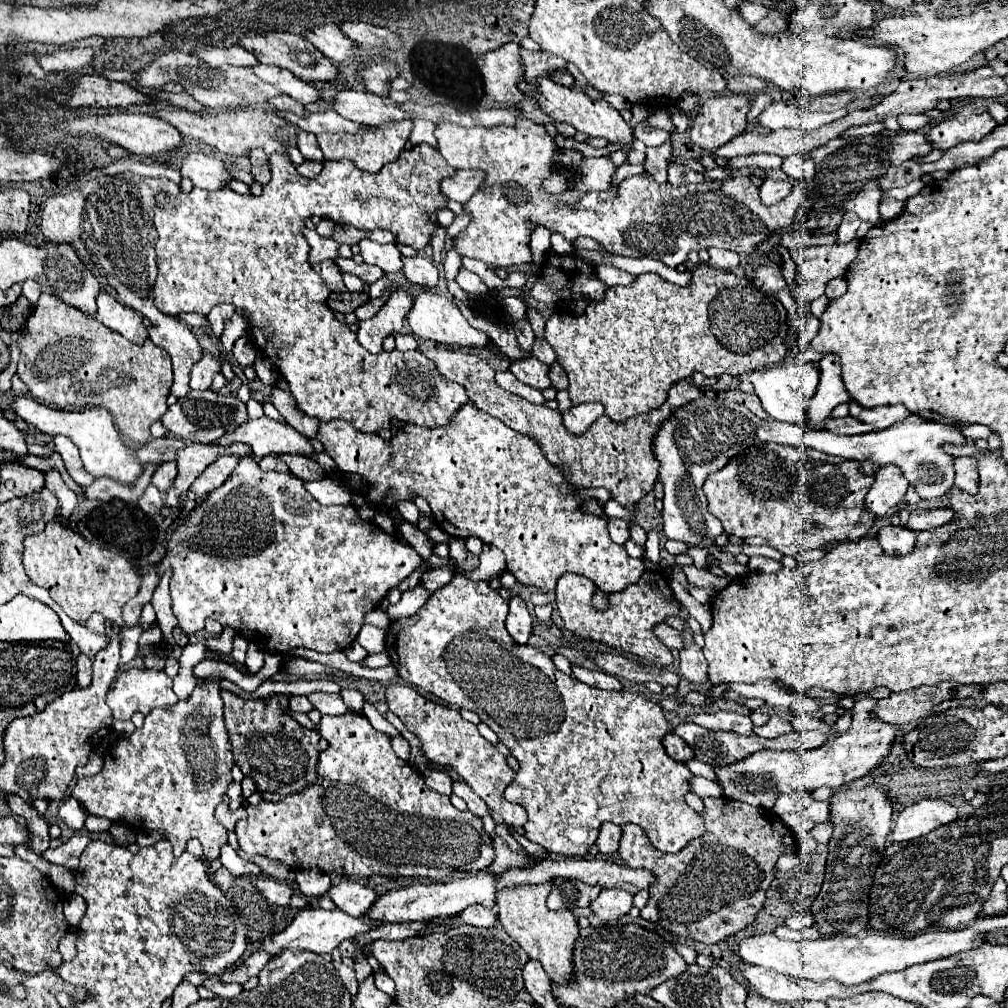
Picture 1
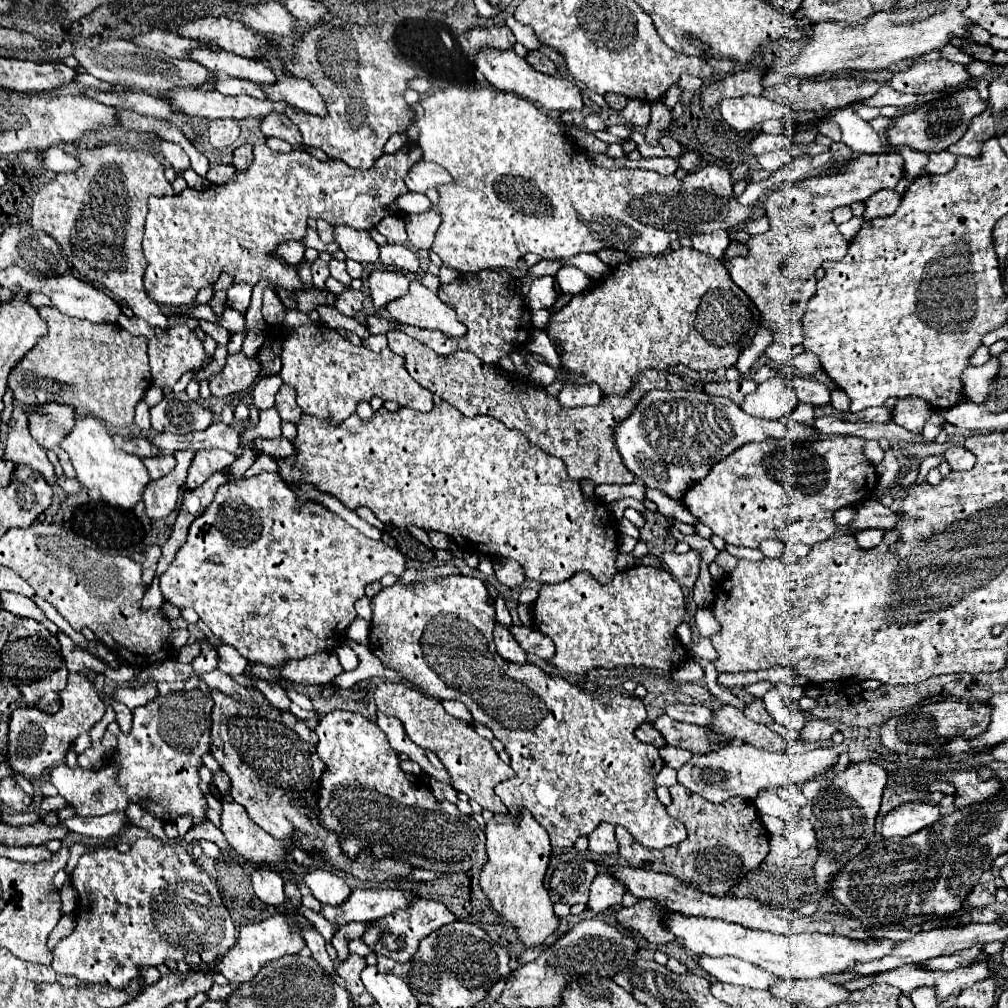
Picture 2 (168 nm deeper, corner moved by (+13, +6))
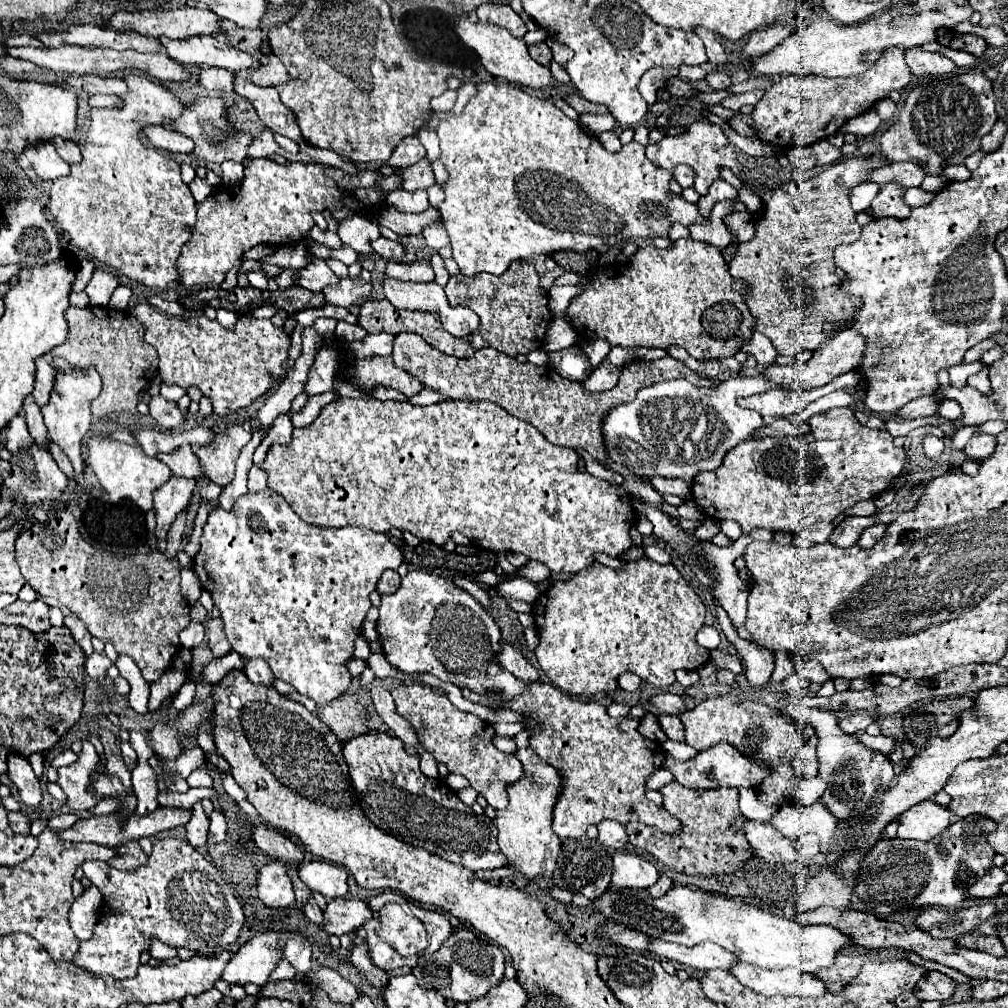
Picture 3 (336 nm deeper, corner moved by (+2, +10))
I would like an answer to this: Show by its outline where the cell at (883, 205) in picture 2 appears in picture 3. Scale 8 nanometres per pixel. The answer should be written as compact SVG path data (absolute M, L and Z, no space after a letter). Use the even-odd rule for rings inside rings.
M917 187L917 189L907 189L905 195L903 195L903 201L909 207L919 207L919 205L931 201L931 197L933 197L933 193L927 193L927 191L923 191L923 189Z

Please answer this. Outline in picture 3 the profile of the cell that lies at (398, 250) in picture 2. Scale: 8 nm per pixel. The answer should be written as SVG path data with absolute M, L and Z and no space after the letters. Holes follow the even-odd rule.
M379 237L375 243L373 243L373 249L387 261L395 259L395 261L401 261L405 257L405 247L397 241L389 241L385 237Z

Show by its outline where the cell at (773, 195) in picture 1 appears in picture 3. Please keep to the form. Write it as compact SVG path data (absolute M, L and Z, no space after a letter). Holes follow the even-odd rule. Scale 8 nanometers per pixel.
M887 49L883 57L865 73L855 77L817 77L817 75L785 75L779 83L771 85L763 99L755 105L751 115L737 113L729 125L751 139L761 139L777 147L805 147L811 145L817 165L831 165L841 157L827 137L835 135L841 125L885 99L891 91L901 91L911 81L911 71L903 59L901 49Z

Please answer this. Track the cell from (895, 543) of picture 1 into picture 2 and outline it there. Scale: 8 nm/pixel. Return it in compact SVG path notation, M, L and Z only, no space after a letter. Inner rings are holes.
M866 529L866 531L856 533L856 543L862 549L872 549L872 547L876 547L882 541L882 537L884 537L882 529Z

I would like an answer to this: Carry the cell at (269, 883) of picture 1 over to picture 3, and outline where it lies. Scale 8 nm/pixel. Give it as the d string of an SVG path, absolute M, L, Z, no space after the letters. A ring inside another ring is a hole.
M273 861L261 867L257 891L259 899L267 907L289 907L295 901L291 879L281 861Z

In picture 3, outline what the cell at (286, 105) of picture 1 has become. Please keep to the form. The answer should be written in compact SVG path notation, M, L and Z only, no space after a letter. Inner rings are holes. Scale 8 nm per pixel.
M201 69L199 83L213 93L223 93L223 95L235 93L235 75L231 75L225 69Z

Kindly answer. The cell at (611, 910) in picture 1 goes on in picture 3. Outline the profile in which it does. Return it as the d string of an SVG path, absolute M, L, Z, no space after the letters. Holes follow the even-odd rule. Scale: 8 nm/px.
M615 853L611 889L647 889L659 879L653 863L639 855Z

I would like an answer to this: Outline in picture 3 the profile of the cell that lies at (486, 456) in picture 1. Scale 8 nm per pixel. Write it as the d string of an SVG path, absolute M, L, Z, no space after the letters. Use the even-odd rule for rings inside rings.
M341 397L325 405L311 425L303 429L295 429L293 441L289 445L273 445L265 461L261 463L261 467L267 471L267 487L283 495L285 501L295 509L295 513L311 525L323 525L323 527L357 525L357 527L367 527L379 533L387 533L391 527L397 527L401 531L409 531L415 537L423 541L431 541L435 545L443 545L453 531L459 531L465 537L469 537L473 545L479 545L483 549L489 549L495 553L515 551L515 553L523 553L529 559L537 559L545 563L553 575L557 573L573 575L589 567L595 561L595 553L621 557L631 547L629 529L635 525L635 511L631 509L631 497L623 491L623 487L615 483L607 483L585 471L579 471L577 453L573 449L549 443L533 425L519 421L517 417L511 417L503 407L491 405L489 401L479 401L479 403L441 401L435 405L419 407L419 405L411 405L403 401L377 401L377 399L363 401L363 399Z

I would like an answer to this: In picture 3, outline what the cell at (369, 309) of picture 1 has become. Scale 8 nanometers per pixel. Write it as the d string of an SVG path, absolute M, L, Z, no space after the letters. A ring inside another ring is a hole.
M345 277L345 279L339 281L339 285L323 289L323 293L325 293L327 303L331 303L331 305L351 307L351 305L357 305L357 303L363 303L369 297L371 283L363 281L361 277L359 279Z

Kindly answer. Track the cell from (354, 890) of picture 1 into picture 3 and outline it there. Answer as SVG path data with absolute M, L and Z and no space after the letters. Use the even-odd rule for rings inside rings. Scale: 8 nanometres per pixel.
M307 861L299 869L301 881L311 889L327 899L335 897L345 897L349 891L347 885L347 869L339 867L335 863L325 863L325 861Z

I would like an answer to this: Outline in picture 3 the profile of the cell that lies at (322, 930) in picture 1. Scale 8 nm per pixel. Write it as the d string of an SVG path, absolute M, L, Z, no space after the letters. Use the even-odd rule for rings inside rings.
M261 929L237 949L223 971L223 979L233 985L255 983L261 987L281 959L283 945L279 941L279 931Z

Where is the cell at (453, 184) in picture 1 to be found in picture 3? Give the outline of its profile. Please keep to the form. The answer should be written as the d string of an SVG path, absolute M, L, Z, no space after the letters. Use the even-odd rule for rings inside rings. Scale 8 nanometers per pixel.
M421 159L419 163L405 167L397 173L403 177L403 189L407 189L407 191L429 189L431 185L435 185L435 173L433 173L429 159Z

